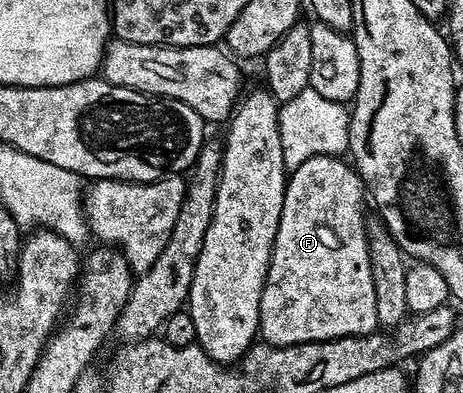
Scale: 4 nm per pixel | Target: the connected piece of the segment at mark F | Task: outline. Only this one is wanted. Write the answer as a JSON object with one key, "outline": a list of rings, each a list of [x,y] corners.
{"outline":[[[319,155],[291,168],[284,185],[282,217],[276,220],[272,260],[262,289],[258,335],[263,342],[271,347],[293,347],[299,343],[370,335],[377,330],[364,199],[366,203],[365,185],[347,158]]]}

